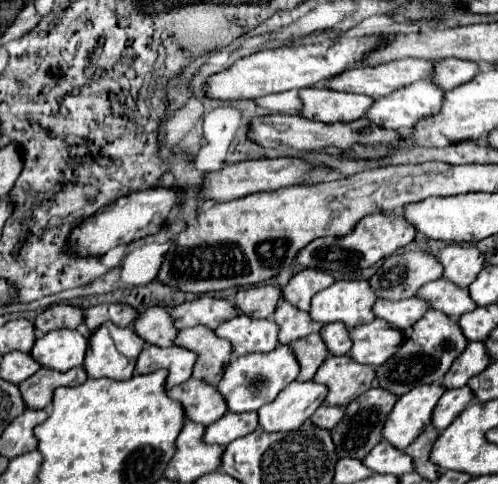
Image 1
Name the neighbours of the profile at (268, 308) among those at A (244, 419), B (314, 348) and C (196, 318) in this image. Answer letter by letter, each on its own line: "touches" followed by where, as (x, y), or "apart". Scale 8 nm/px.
A: apart
B: apart
C: touches (236, 306)

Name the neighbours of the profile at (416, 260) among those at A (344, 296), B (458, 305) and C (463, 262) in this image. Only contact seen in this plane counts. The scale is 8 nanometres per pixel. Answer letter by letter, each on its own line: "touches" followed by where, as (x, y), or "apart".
A: touches (372, 289)
B: touches (426, 283)
C: touches (440, 262)

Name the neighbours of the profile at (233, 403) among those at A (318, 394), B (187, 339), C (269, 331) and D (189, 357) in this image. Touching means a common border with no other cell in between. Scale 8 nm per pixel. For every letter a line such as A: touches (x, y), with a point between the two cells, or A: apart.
A: touches (277, 396)
B: touches (224, 371)
C: touches (257, 351)
D: apart

